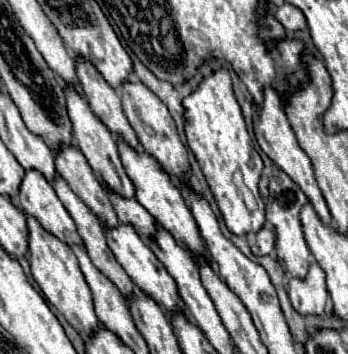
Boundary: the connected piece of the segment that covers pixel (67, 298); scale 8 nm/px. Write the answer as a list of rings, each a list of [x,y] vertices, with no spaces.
[[[25,213],[25,217],[27,217],[27,229],[29,229],[29,265],[31,265],[33,279],[37,281],[45,299],[53,303],[65,315],[65,319],[75,327],[75,331],[81,337],[91,335],[97,329],[99,319],[91,303],[91,291],[83,279],[83,273],[79,271],[73,251],[69,249],[67,243],[63,243],[53,233],[43,229],[33,215]]]

